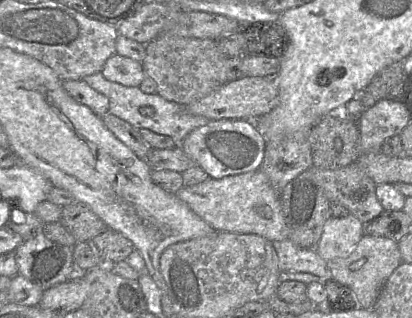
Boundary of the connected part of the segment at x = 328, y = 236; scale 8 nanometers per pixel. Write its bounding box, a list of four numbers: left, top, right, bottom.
[316,215,364,262]

